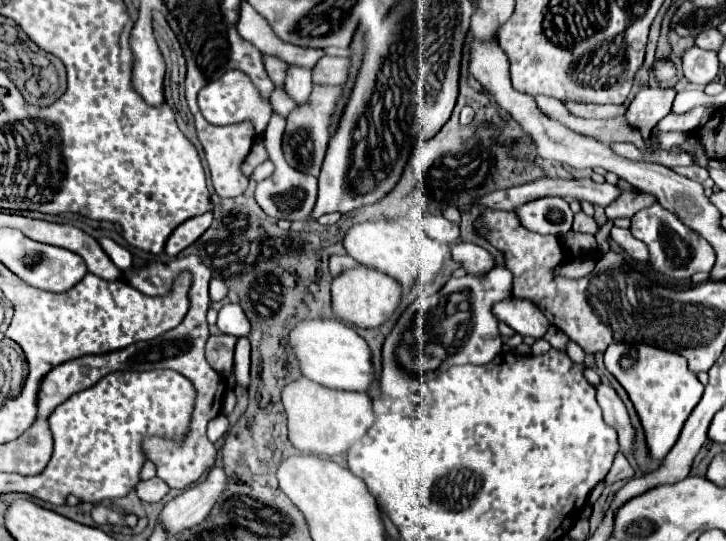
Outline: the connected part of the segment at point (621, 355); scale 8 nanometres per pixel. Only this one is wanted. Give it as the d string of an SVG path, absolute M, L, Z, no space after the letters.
M611 344L605 352L605 368L629 394L641 420L645 444L653 460L663 460L677 442L681 428L703 396L703 384L689 372L685 358L647 344Z

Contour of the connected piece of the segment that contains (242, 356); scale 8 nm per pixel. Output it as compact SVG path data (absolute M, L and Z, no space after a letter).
M239 338L235 346L235 380L243 388L249 388L249 352L249 340Z

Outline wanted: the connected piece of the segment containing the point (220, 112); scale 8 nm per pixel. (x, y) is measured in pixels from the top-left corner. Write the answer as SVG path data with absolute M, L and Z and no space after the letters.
M229 70L221 78L209 82L200 90L197 103L204 118L211 124L224 126L239 124L239 122L251 122L255 132L261 134L267 128L267 122L271 118L271 102L263 98L257 88L251 84L251 78L241 70Z

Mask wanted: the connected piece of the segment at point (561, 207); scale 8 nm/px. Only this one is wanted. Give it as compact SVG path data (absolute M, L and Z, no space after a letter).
M557 196L531 200L521 208L517 208L515 212L517 212L517 218L521 220L521 226L539 234L563 236L571 230L571 224L573 224L573 212L569 204Z

